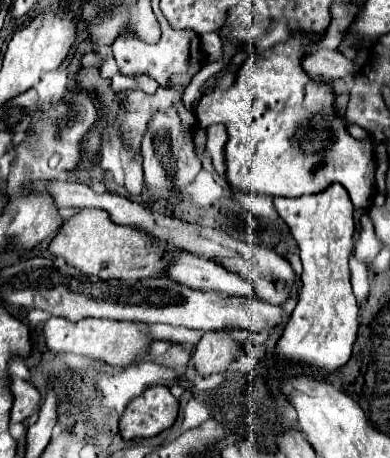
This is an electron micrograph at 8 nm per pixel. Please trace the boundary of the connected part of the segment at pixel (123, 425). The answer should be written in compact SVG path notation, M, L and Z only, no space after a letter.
M153 385L143 395L131 399L119 421L121 437L131 441L135 437L153 437L173 425L177 417L177 399L169 387Z

